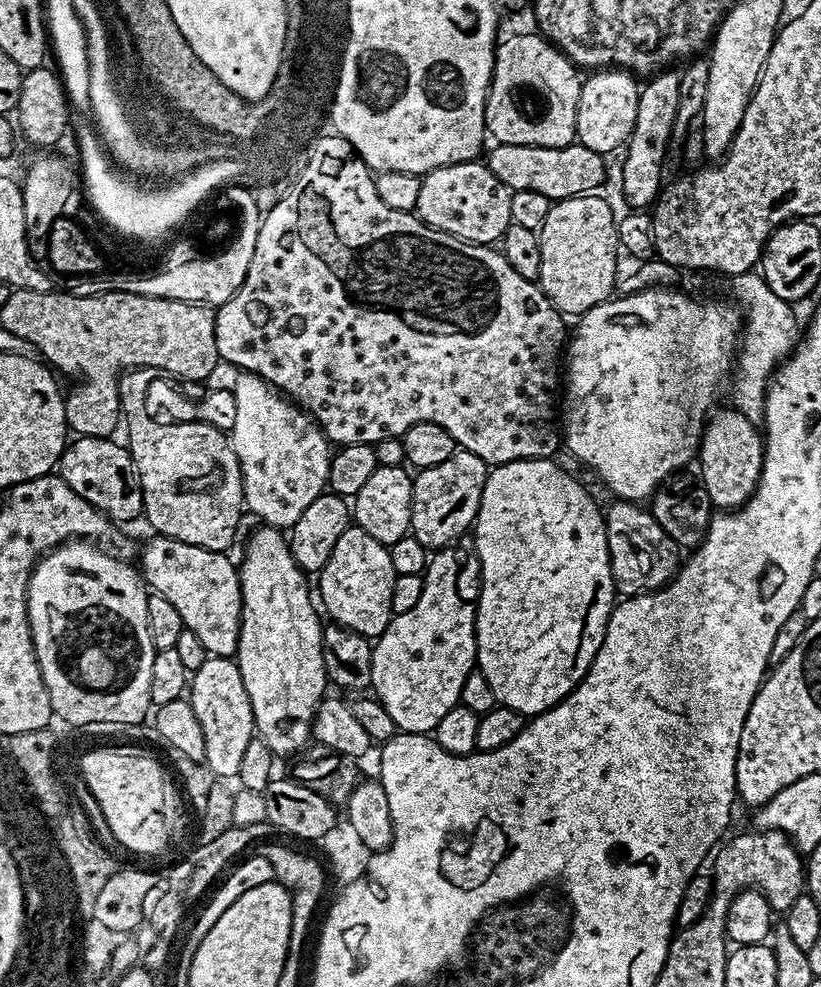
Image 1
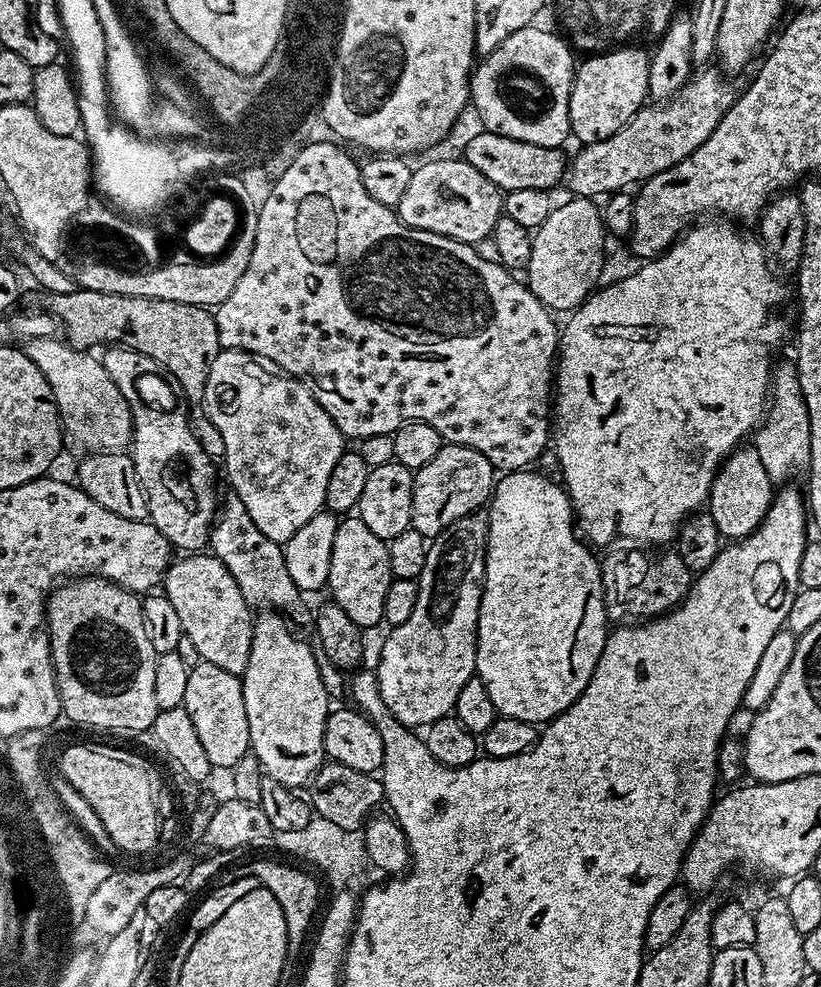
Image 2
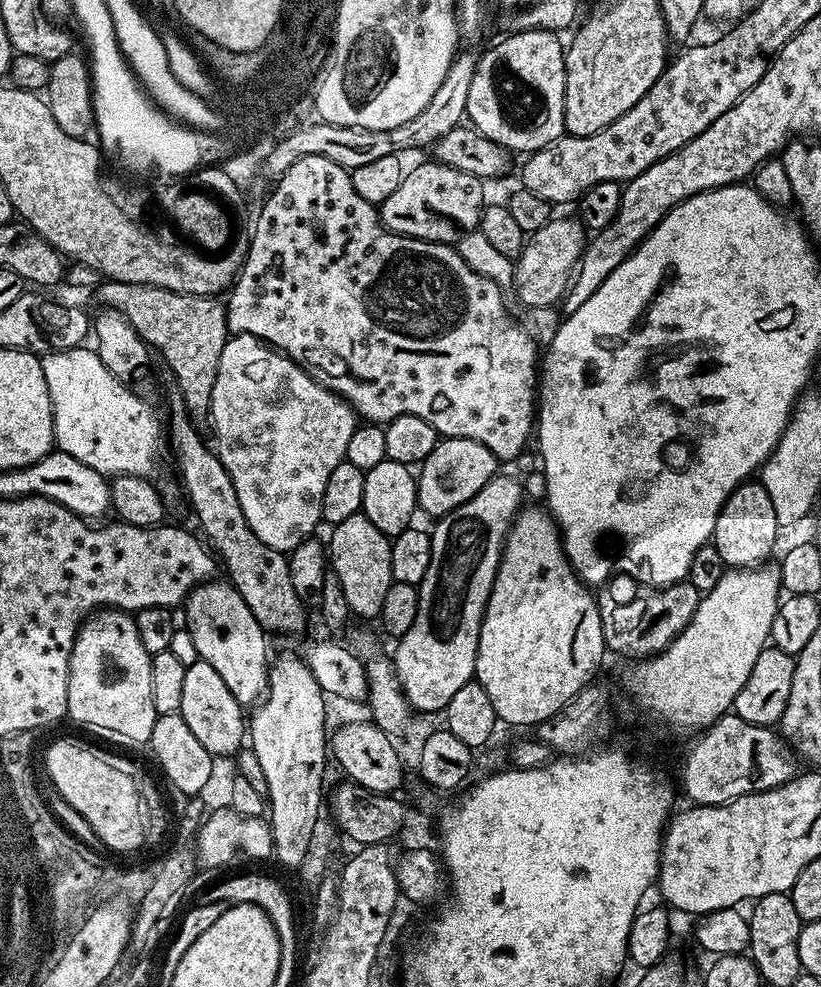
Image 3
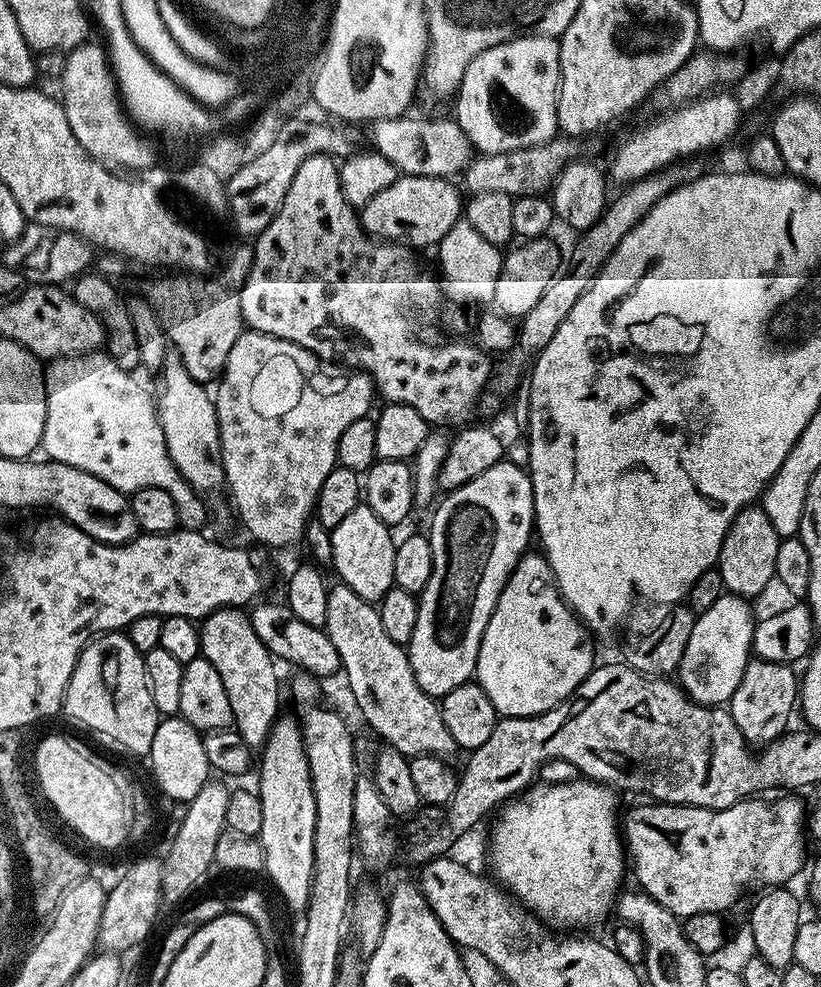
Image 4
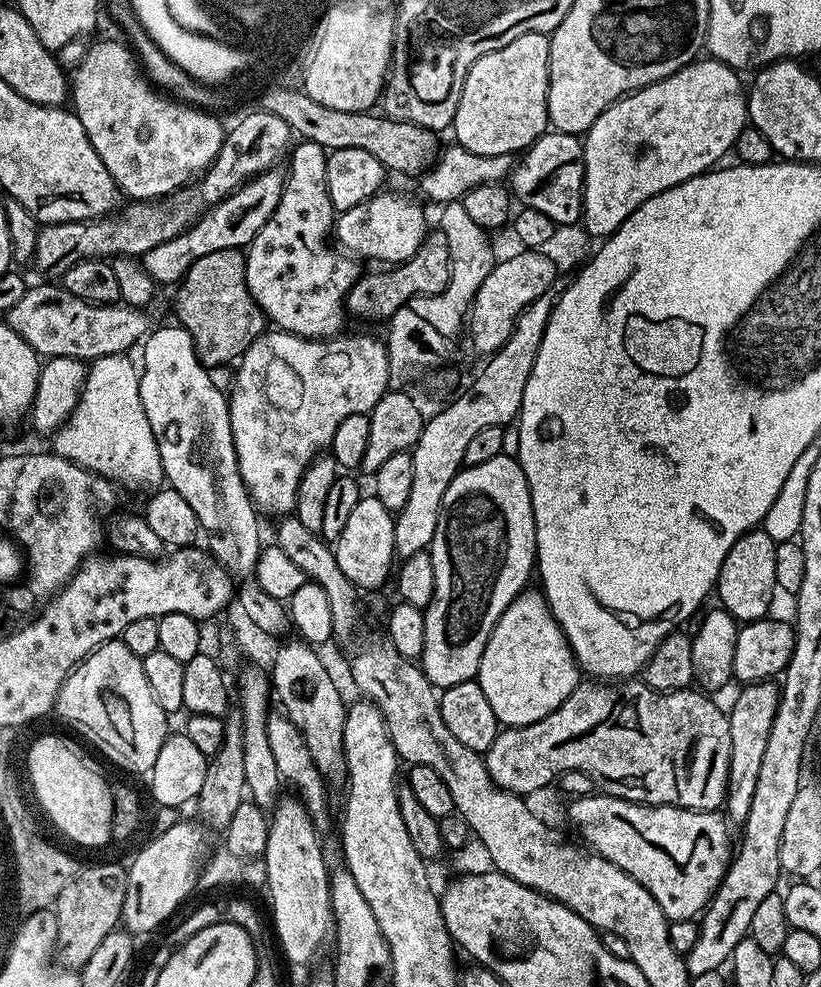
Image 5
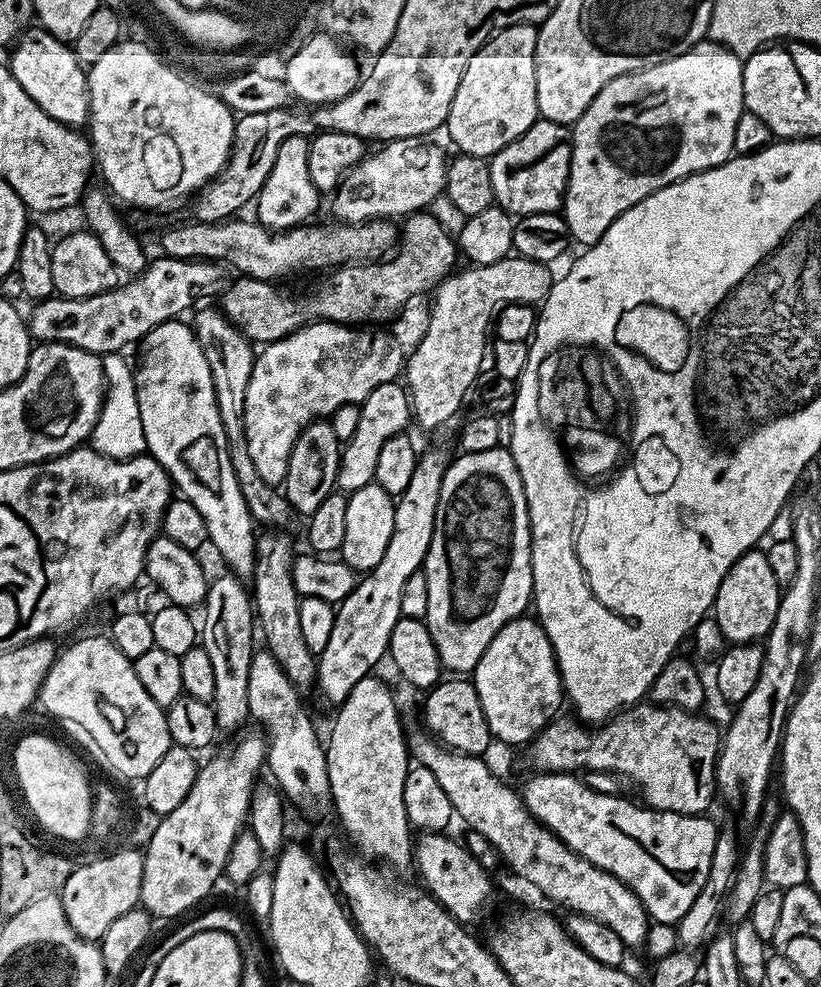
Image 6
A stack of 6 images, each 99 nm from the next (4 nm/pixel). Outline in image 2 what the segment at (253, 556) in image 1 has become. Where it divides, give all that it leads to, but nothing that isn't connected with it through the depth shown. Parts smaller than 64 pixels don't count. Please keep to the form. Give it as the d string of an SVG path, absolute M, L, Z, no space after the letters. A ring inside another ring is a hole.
M264 610L260 613L255 617L252 626L250 658L246 662L242 677L246 718L250 730L248 742L251 751L260 759L260 767L265 773L282 782L287 788L296 790L301 787L299 784L307 785L325 763L324 724L328 721L330 699L326 687L322 684L322 678L319 677L319 668L309 641L299 640L288 620L279 611Z

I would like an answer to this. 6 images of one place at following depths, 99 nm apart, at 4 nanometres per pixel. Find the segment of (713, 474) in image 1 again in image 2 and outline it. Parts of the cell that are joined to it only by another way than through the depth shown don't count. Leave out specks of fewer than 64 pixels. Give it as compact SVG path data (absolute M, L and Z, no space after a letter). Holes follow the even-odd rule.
M737 446L720 463L706 501L706 510L714 518L714 526L718 526L721 537L728 542L739 542L756 531L766 518L774 495L774 481L770 474L766 474L766 466L762 466L758 450L755 446L744 447Z

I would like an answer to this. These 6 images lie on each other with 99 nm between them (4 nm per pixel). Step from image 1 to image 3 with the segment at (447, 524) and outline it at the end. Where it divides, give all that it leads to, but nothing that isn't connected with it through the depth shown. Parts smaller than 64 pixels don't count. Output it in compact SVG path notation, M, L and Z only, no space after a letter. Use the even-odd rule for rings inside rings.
M470 438L437 439L434 450L419 465L416 478L416 503L421 513L439 518L447 512L454 511L462 502L470 502L486 482L490 482L498 472L498 461L495 454L486 450L482 442L474 442Z

